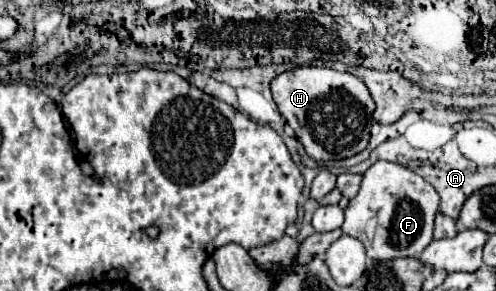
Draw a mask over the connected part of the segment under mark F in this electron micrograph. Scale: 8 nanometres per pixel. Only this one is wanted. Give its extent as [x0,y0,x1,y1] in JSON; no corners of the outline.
[342,161,440,261]

